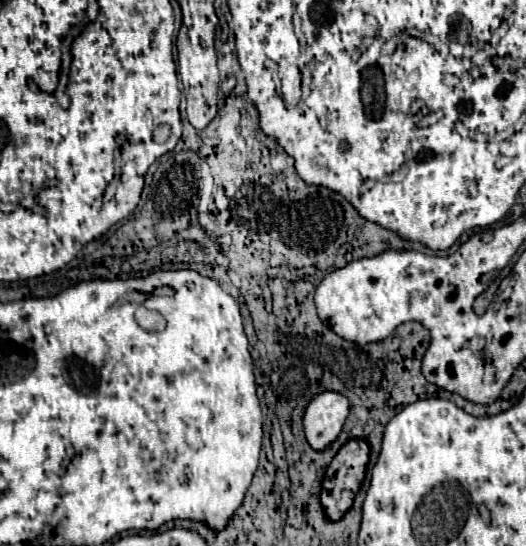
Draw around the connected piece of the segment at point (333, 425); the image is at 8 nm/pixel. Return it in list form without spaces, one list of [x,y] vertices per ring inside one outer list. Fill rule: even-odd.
[[[339,392],[317,394],[305,410],[305,436],[313,450],[327,448],[349,416],[349,400]]]

